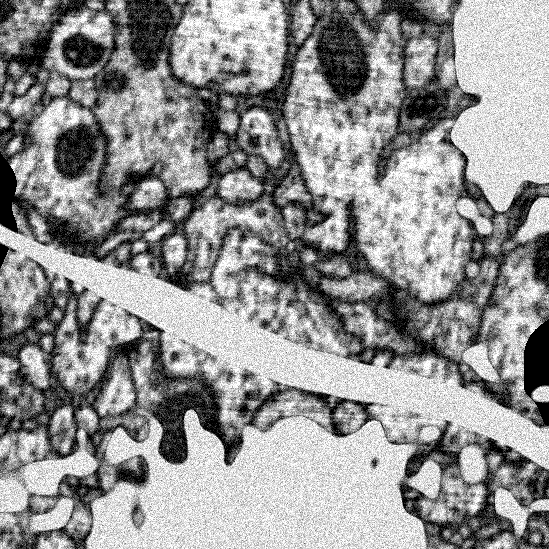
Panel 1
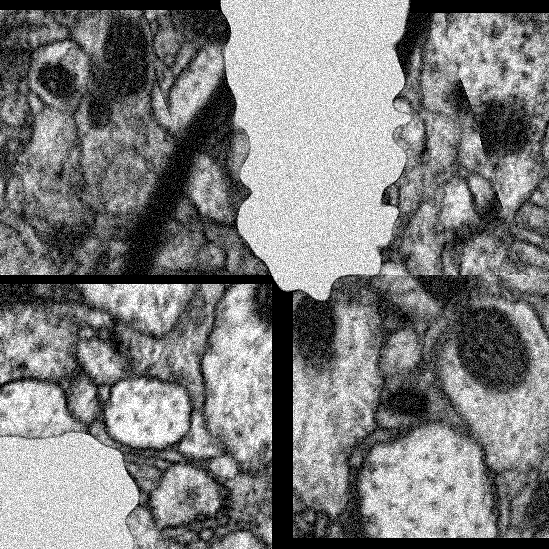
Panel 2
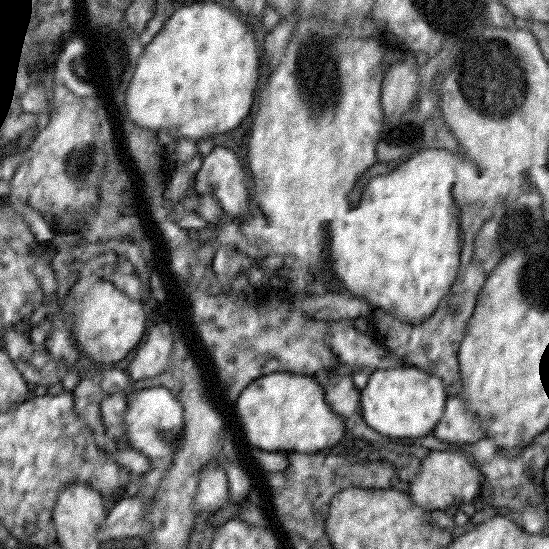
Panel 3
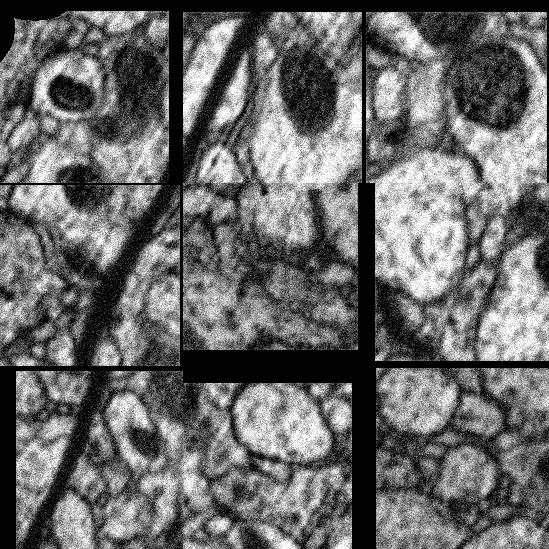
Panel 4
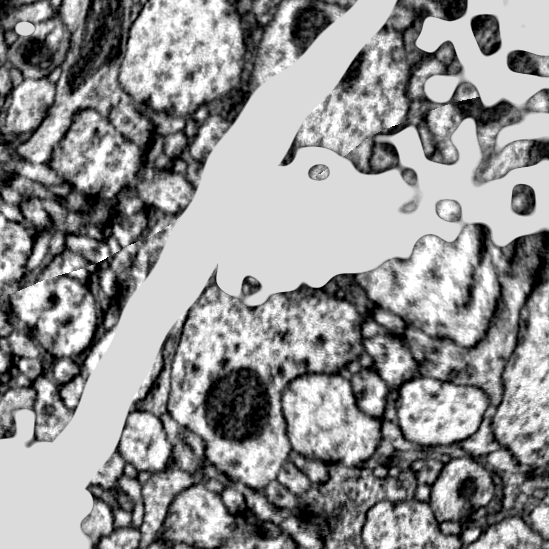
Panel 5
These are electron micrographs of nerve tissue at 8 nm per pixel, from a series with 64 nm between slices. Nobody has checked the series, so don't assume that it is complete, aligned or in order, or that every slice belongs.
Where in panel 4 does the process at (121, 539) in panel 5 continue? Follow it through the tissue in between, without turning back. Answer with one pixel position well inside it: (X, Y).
(129, 514)

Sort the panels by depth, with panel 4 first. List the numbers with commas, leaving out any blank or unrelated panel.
4, 1, 3, 2, 5

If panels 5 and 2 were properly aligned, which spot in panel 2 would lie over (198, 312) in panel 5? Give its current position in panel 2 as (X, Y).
(455, 33)

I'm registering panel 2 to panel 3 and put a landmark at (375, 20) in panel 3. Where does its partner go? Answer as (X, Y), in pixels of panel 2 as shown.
(374, 289)

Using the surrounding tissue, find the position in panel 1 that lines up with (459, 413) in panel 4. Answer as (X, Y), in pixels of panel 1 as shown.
(448, 434)

